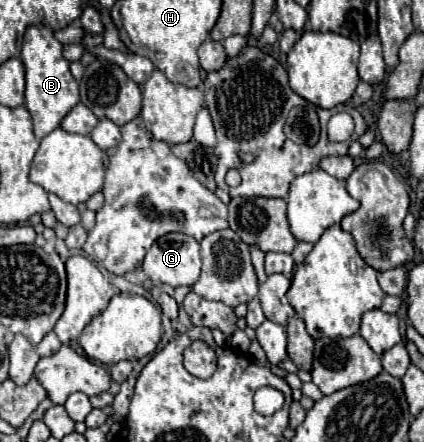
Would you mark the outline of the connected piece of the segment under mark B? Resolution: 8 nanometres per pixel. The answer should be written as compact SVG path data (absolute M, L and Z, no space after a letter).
M30 25L22 39L22 63L26 67L26 109L32 115L34 135L40 141L50 131L58 129L66 113L80 101L78 81L70 73L70 63L64 59L62 43L54 37L48 25Z

